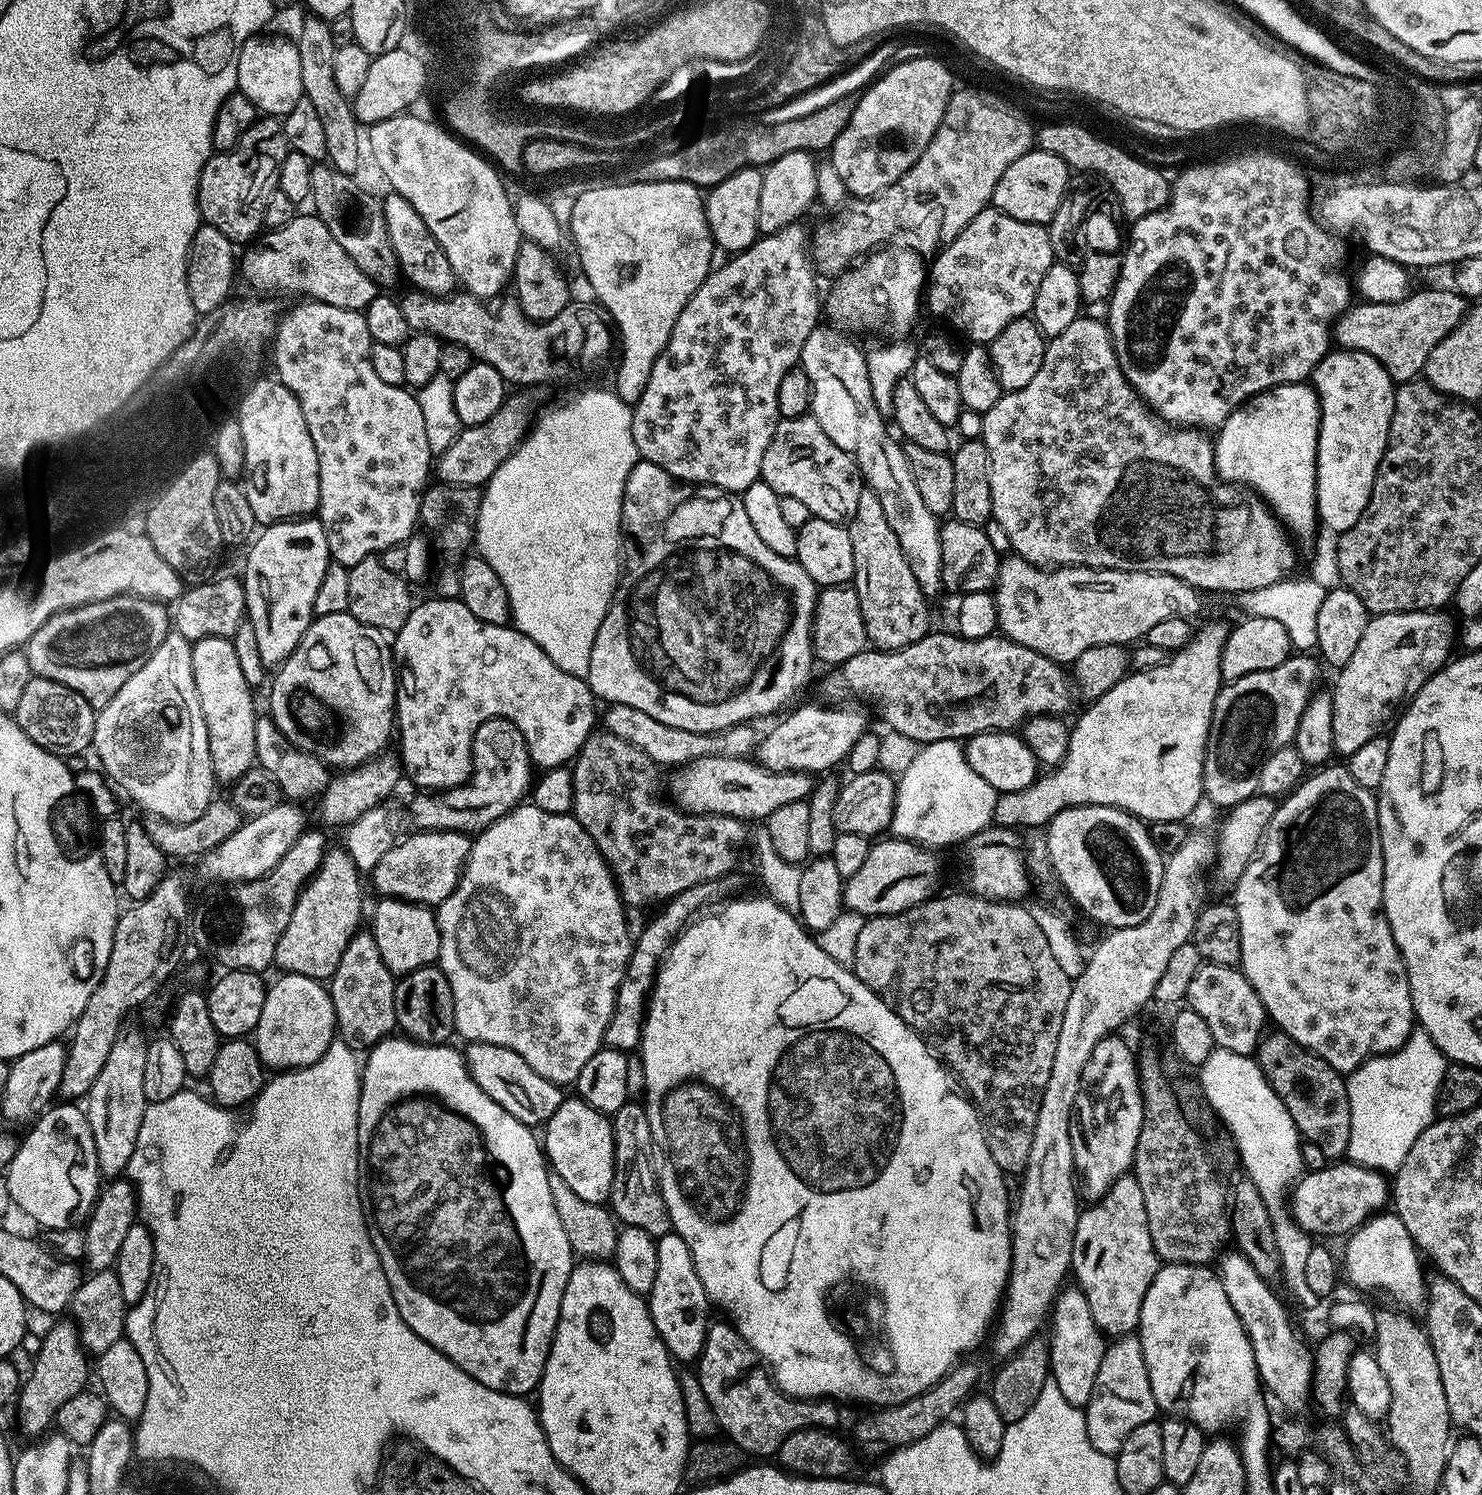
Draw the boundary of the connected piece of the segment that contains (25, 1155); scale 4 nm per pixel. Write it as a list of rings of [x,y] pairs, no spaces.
[[[60,1102],[60,1105],[58,1104],[59,1103],[41,1112],[35,1123],[25,1131],[29,1132],[25,1134],[24,1140],[22,1136],[16,1149],[16,1153],[14,1154],[14,1158],[10,1161],[6,1169],[13,1205],[15,1205],[17,1209],[21,1208],[30,1219],[37,1220],[42,1226],[41,1229],[44,1230],[49,1228],[70,1228],[83,1225],[85,1221],[89,1219],[89,1216],[91,1216],[92,1210],[96,1204],[97,1196],[100,1195],[102,1189],[102,1177],[100,1174],[100,1167],[98,1166],[98,1154],[94,1150],[94,1134],[90,1134],[90,1126],[88,1125],[88,1119],[84,1117],[83,1107],[77,1106],[72,1102]]]

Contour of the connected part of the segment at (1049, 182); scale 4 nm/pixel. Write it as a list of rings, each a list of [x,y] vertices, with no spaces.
[[[1033,150],[1022,154],[1022,158],[1010,162],[1006,166],[1006,174],[998,178],[998,186],[994,186],[991,207],[1002,214],[1010,214],[1010,218],[1018,218],[1018,222],[1047,225],[1054,218],[1062,198],[1068,195],[1070,169],[1068,163],[1058,154],[1050,154],[1043,150]]]

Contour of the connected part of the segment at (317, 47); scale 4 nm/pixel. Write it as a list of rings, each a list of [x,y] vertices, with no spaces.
[[[311,14],[305,15],[305,20],[300,24],[300,36],[295,37],[298,46],[298,59],[302,65],[302,86],[304,99],[314,105],[318,110],[318,118],[322,121],[322,130],[326,138],[326,160],[332,167],[349,174],[356,174],[360,168],[360,148],[362,152],[362,128],[356,119],[356,111],[352,109],[352,102],[338,90],[334,83],[334,54],[338,45],[334,42],[331,23]]]

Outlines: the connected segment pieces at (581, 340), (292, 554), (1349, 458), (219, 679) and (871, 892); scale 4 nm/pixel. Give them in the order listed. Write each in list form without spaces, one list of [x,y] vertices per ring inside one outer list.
[[[408,290],[408,293],[405,296],[401,295],[399,297],[400,309],[402,314],[406,317],[406,322],[408,323],[409,329],[412,332],[425,332],[431,336],[440,337],[441,341],[457,344],[458,346],[466,346],[466,350],[470,350],[470,354],[474,357],[479,363],[489,364],[494,366],[494,370],[498,370],[498,374],[502,374],[502,378],[509,385],[512,384],[556,384],[559,380],[564,380],[572,371],[576,368],[576,363],[580,360],[580,355],[584,352],[584,368],[588,372],[592,372],[595,368],[600,368],[604,364],[604,359],[611,354],[612,348],[614,352],[614,332],[610,327],[609,321],[606,319],[605,313],[601,311],[595,303],[587,304],[584,300],[579,300],[579,298],[573,299],[567,306],[566,310],[562,310],[559,314],[554,314],[554,318],[549,320],[534,321],[531,320],[527,314],[525,314],[520,308],[519,302],[517,302],[515,295],[512,294],[501,294],[492,299],[484,299],[479,296],[473,296],[471,292],[467,290],[456,290],[451,294],[446,296],[430,296],[419,290]]]
[[[318,518],[283,520],[267,525],[251,541],[248,550],[248,557],[244,560],[244,576],[242,575],[248,607],[246,616],[254,626],[254,639],[258,642],[258,654],[262,662],[266,666],[279,666],[286,658],[290,658],[290,654],[296,649],[298,642],[302,642],[306,630],[312,625],[314,597],[318,594],[318,586],[322,586],[322,577],[326,575],[330,563],[326,530]]]
[[[1332,350],[1318,362],[1313,370],[1310,383],[1316,389],[1320,400],[1320,429],[1318,430],[1318,454],[1316,455],[1316,515],[1319,523],[1324,524],[1333,534],[1350,530],[1362,510],[1370,502],[1374,478],[1386,450],[1390,434],[1390,422],[1394,414],[1394,398],[1397,385],[1390,374],[1378,362],[1365,352],[1351,350]]]
[[[226,636],[202,638],[192,644],[192,665],[194,666],[194,686],[198,690],[198,702],[202,706],[202,718],[206,722],[206,738],[210,742],[210,762],[217,781],[233,782],[242,778],[256,764],[254,746],[254,726],[258,709],[252,701],[254,689],[246,682],[245,675],[238,663],[238,654],[234,654],[231,639]]]
[[[877,839],[872,844],[870,854],[866,854],[862,870],[845,879],[845,909],[862,914],[865,918],[889,916],[905,912],[908,908],[929,899],[937,891],[936,879],[940,876],[940,864],[936,861],[936,856],[935,851],[912,844],[908,840]]]

